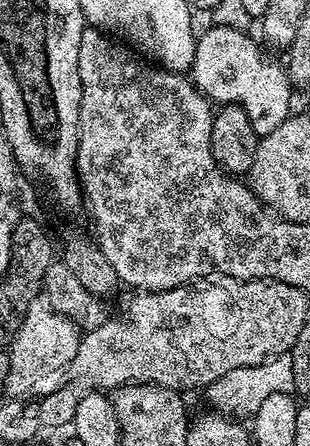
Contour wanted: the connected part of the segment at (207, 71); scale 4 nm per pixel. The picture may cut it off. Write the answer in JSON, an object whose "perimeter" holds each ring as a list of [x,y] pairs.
{"perimeter":[[[213,25],[197,37],[190,78],[209,101],[216,104],[239,104],[246,112],[253,130],[259,137],[276,130],[291,115],[292,92],[287,71],[274,58],[268,58],[265,49],[248,32],[232,27]]]}

